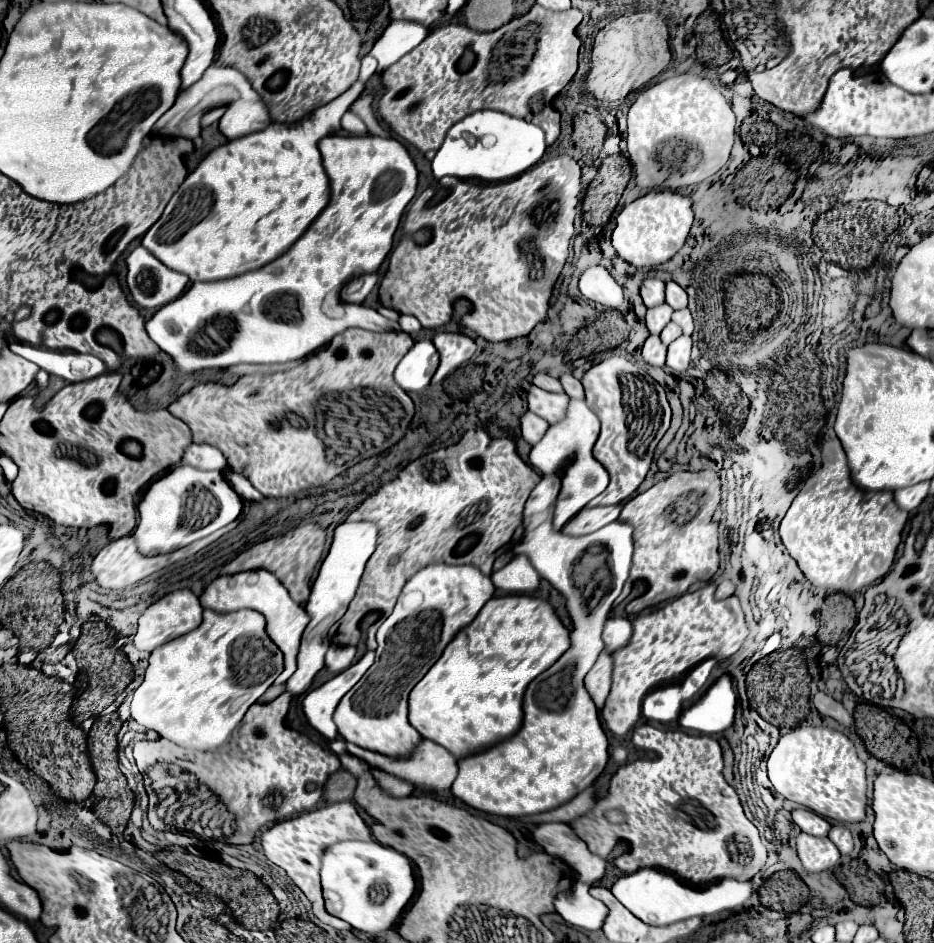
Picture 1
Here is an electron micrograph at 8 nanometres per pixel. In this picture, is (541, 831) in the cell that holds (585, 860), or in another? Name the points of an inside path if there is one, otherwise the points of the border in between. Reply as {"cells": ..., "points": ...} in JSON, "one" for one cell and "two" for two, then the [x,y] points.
{"cells":"one","points":[[565,843]]}

